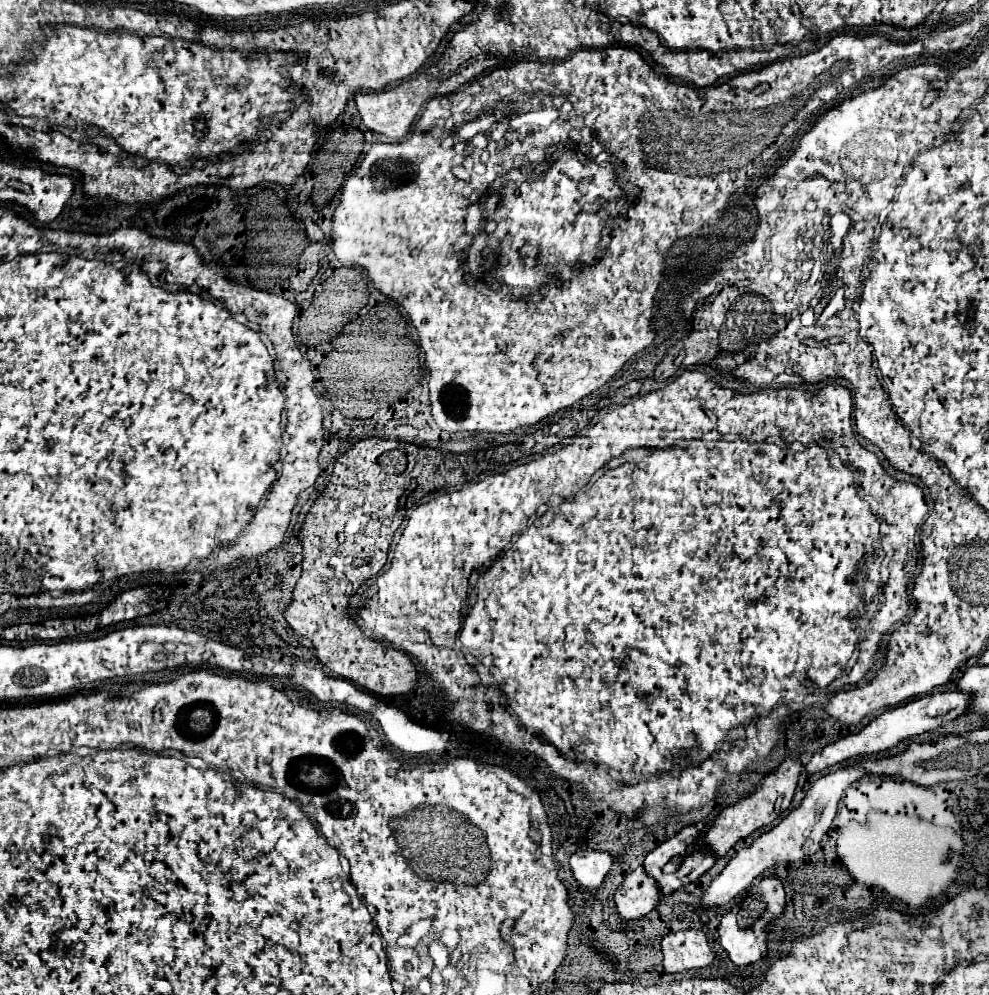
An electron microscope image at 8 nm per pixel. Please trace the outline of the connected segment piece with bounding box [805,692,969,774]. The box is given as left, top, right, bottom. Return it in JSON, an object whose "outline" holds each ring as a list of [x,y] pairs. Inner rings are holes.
{"outline":[[[937,692],[937,694],[929,694],[929,696],[923,696],[923,698],[911,700],[911,702],[903,704],[903,706],[891,708],[891,710],[879,714],[875,720],[871,720],[861,732],[849,734],[849,736],[845,736],[845,738],[841,738],[837,742],[827,744],[819,752],[815,752],[811,762],[805,766],[805,770],[809,774],[817,774],[817,772],[823,772],[825,768],[841,764],[841,762],[845,762],[849,758],[871,756],[871,754],[885,752],[885,750],[897,746],[899,742],[903,742],[907,738],[913,738],[913,736],[923,734],[923,732],[929,732],[929,730],[941,726],[943,722],[955,720],[957,716],[961,716],[967,710],[967,704],[969,704],[969,696],[965,696],[961,692],[947,692],[947,694],[945,692]]]}

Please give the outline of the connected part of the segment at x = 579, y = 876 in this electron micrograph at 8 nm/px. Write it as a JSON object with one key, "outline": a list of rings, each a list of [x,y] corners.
{"outline":[[[585,850],[585,852],[575,852],[571,856],[571,872],[585,890],[597,890],[605,874],[609,872],[611,864],[613,858],[607,852]]]}

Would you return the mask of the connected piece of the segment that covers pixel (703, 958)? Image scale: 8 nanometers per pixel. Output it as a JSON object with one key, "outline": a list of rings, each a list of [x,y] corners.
{"outline":[[[701,930],[671,932],[661,942],[665,972],[683,972],[713,964],[715,952]]]}

